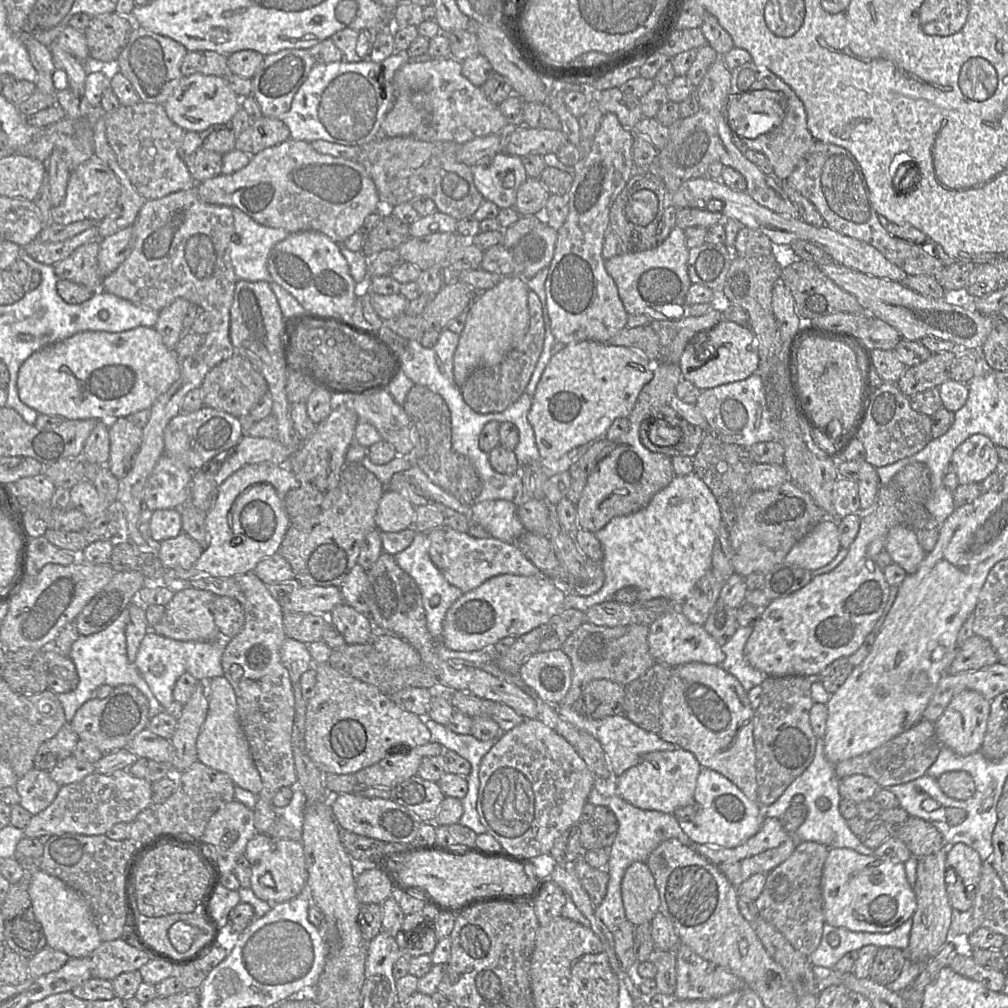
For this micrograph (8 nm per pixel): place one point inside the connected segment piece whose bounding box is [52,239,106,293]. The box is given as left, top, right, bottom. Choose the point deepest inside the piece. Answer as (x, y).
(81, 266)

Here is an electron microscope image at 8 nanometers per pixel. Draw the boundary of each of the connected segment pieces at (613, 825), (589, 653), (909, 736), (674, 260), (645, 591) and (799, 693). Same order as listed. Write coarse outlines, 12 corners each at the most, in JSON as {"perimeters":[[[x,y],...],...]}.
{"perimeters":[[[595,787],[575,824],[608,849],[609,881],[595,914],[627,920],[621,882],[666,840],[693,844],[674,814],[636,808]],[[585,622],[561,648],[572,706],[593,680],[627,685],[655,662],[649,626]],[[922,719],[834,764],[888,787],[925,775],[941,746]],[[675,227],[658,247],[605,260],[629,315],[701,316],[689,304],[689,249]],[[695,473],[595,532],[604,584],[683,602],[711,569],[721,520]],[[804,676],[760,684],[753,738],[758,804],[814,758]]]}

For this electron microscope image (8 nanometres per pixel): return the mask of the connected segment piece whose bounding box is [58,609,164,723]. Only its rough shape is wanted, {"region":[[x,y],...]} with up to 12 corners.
{"region":[[129,611],[80,635],[69,654],[77,687],[58,694],[67,723],[101,685],[128,684],[164,711],[127,656]]}

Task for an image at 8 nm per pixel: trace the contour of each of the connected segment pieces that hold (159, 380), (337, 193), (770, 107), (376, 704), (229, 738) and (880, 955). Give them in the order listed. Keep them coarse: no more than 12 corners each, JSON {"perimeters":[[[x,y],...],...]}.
{"perimeters":[[[154,328],[30,355],[20,400],[109,421],[150,409],[181,360]],[[292,138],[202,201],[342,243],[383,208],[357,160]],[[753,61],[724,115],[781,182],[816,144],[793,89]],[[314,663],[304,745],[355,774],[431,742],[424,718],[376,686]],[[224,677],[209,703],[198,761],[258,796],[263,789]],[[879,947],[870,978],[887,985],[907,964],[907,950]]]}

